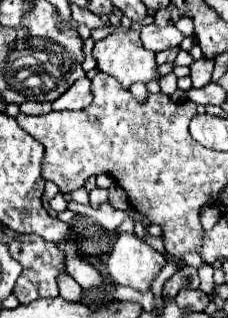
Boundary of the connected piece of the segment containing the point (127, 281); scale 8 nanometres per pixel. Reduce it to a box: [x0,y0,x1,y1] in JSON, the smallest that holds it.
[106,233,164,291]

